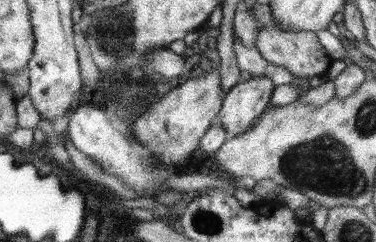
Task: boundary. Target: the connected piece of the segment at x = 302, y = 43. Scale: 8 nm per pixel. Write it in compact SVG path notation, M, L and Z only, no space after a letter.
M273 26L260 27L257 38L255 38L255 48L269 63L285 67L296 78L325 76L333 60L323 45L319 43L316 33L313 31L287 32L279 31L277 27Z

